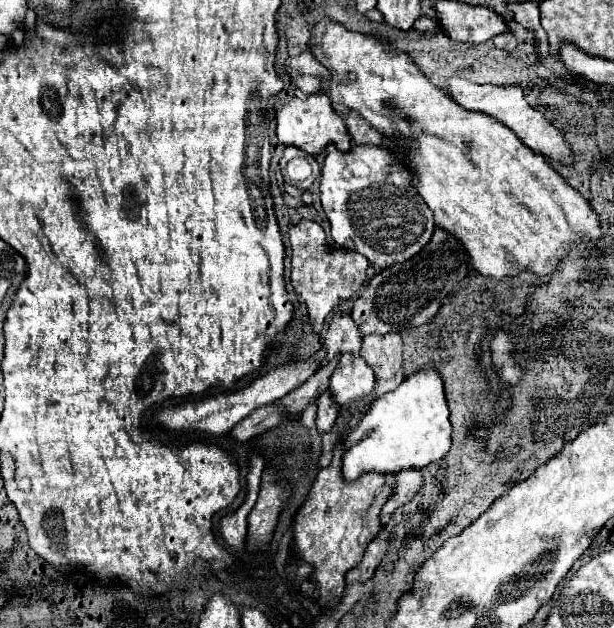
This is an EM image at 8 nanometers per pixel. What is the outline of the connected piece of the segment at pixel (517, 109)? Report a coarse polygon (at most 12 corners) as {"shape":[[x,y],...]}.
{"shape":[[460,76],[444,92],[470,112],[508,126],[560,166],[574,154],[558,128],[528,106],[518,86],[482,86]]}

